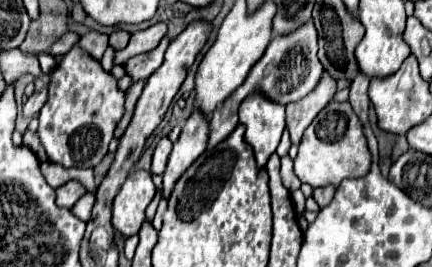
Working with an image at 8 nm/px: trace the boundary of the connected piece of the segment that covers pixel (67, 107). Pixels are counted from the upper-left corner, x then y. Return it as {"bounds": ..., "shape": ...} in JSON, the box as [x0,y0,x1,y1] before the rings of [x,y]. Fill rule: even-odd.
{"bounds":[37,45,125,167],"shape":[[[75,45],[53,69],[49,99],[39,113],[37,135],[49,161],[63,167],[95,167],[107,155],[109,141],[123,115],[123,103],[125,93],[117,89],[117,81],[101,69],[99,61]]]}

